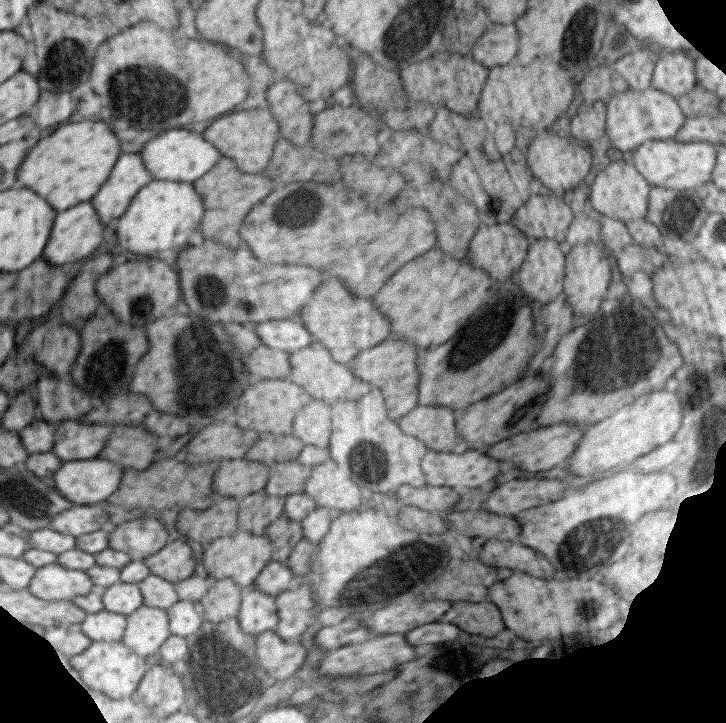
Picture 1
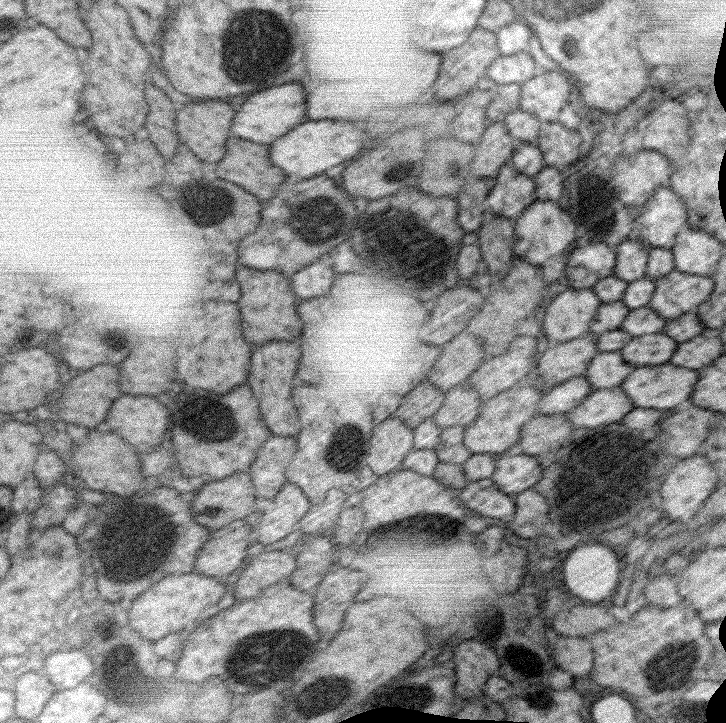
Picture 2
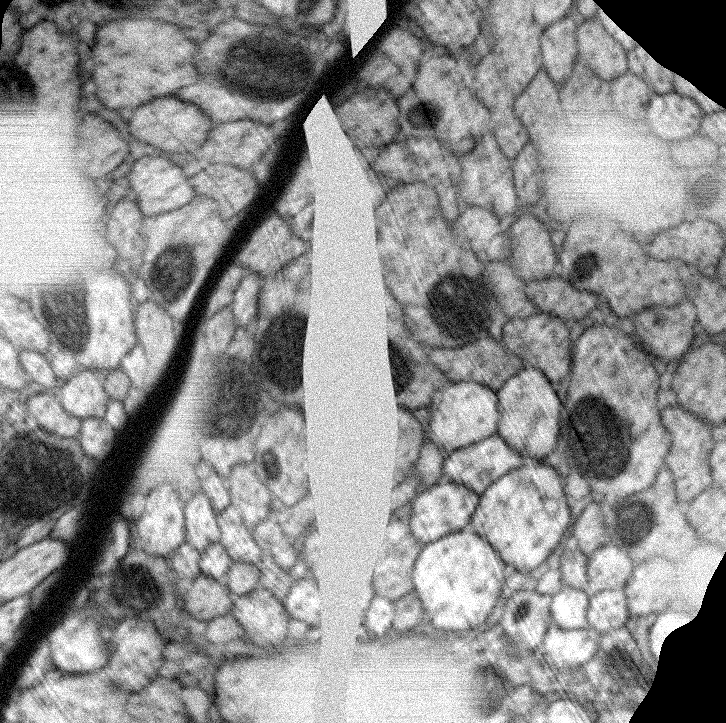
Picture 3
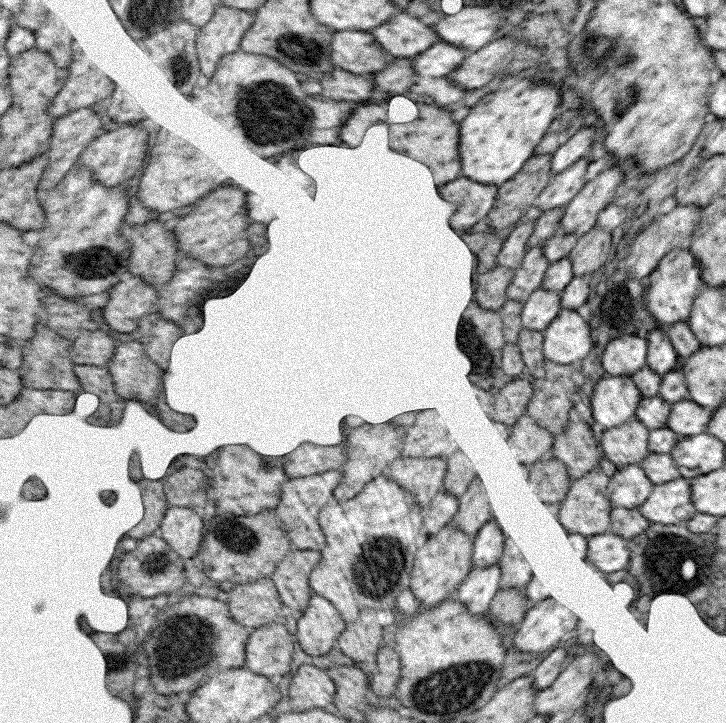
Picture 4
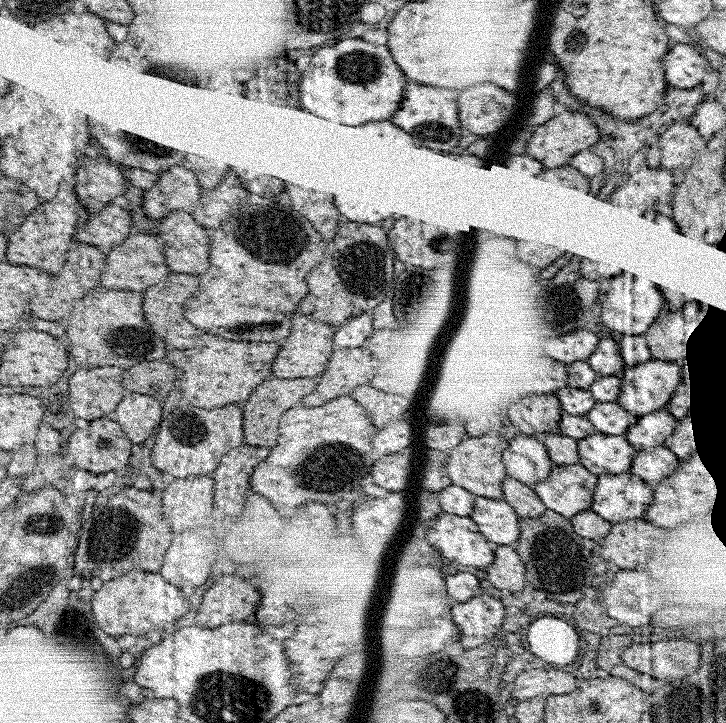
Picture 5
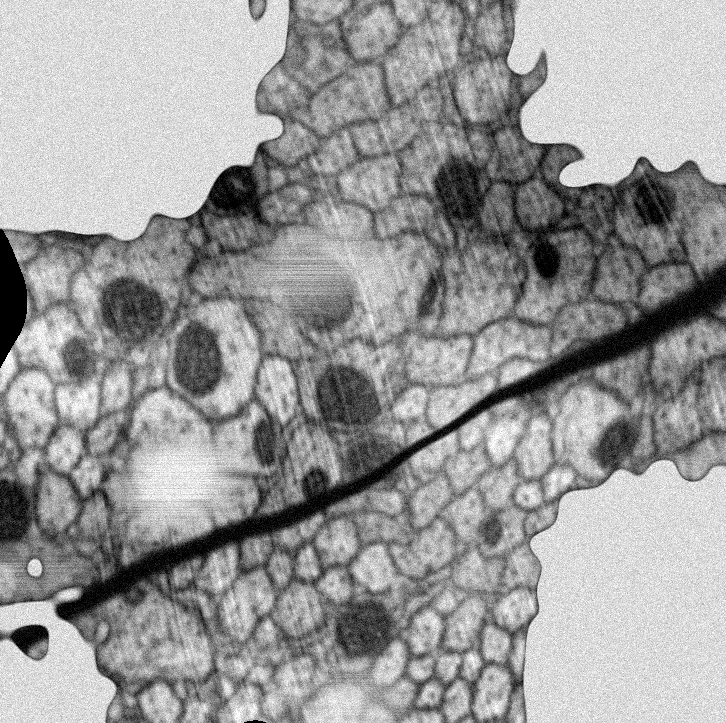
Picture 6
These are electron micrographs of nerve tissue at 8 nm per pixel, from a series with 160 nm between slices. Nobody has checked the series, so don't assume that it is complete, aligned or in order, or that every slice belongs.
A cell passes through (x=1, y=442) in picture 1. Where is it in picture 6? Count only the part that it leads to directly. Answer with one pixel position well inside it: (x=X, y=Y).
(x=301, y=608)

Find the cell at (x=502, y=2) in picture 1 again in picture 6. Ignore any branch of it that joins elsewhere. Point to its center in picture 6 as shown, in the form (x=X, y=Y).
(x=316, y=1)

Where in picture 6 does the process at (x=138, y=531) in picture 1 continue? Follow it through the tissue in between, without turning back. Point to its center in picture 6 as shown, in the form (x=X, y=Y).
(x=425, y=632)

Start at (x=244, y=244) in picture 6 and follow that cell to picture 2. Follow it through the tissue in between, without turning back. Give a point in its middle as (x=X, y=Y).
(x=159, y=126)

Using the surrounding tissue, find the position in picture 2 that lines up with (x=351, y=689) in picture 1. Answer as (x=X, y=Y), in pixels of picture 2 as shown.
(x=529, y=582)

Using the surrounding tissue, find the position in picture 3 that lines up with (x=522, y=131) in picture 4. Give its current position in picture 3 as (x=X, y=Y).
(x=437, y=600)

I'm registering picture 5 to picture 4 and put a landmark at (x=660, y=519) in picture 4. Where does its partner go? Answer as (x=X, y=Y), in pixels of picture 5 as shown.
(x=551, y=505)

